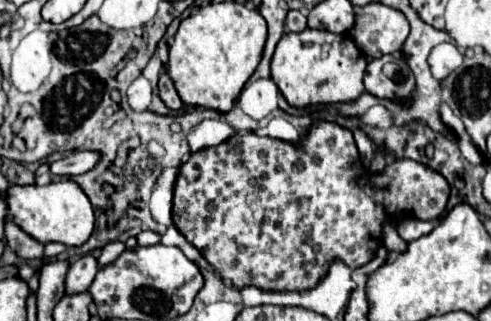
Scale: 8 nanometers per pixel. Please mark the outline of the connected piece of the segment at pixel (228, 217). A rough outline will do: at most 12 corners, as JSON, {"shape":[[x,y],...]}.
{"shape":[[352,132],[190,154],[172,220],[236,288],[308,290],[448,182]]}

